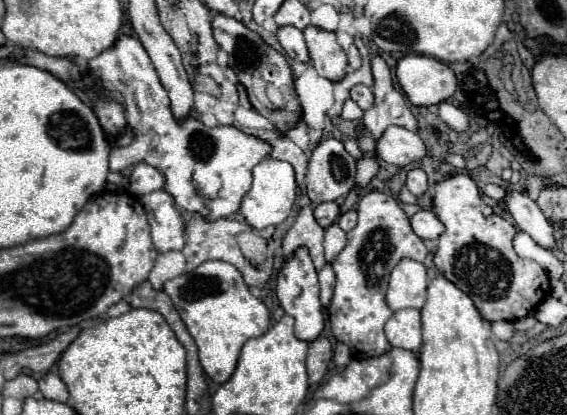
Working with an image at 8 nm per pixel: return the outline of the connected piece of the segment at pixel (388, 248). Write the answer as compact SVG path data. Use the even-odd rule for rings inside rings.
M381 191L363 195L357 213L357 227L347 233L347 247L333 261L337 285L329 307L329 321L337 341L349 345L355 359L371 359L391 349L383 333L383 325L393 315L385 303L389 273L405 257L417 257L417 261L423 261L427 257L427 247L413 233L407 215L391 195Z

